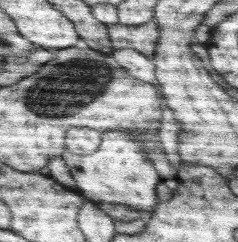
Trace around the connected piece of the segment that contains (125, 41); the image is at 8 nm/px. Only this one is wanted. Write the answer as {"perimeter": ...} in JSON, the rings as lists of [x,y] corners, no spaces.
{"perimeter":[[[152,18],[139,27],[129,27],[129,25],[107,25],[109,39],[113,49],[135,49],[140,51],[145,57],[151,57],[156,50],[159,30],[157,22]]]}

